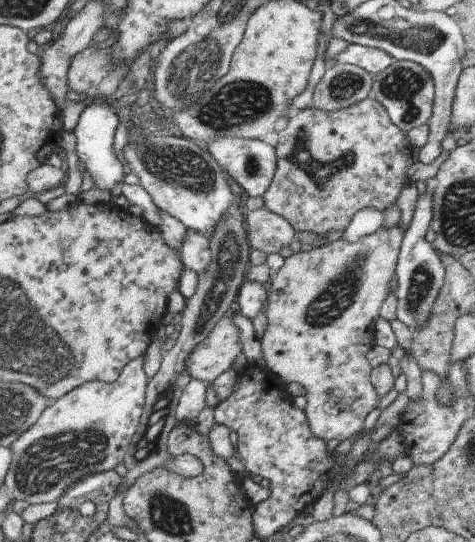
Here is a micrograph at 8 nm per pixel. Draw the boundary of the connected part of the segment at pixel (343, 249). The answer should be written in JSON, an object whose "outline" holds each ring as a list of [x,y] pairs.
{"outline":[[[399,223],[391,228],[381,225],[374,233],[356,242],[339,239],[309,251],[293,253],[270,280],[265,308],[268,326],[264,335],[259,337],[262,352],[268,367],[283,382],[297,382],[306,388],[308,404],[304,411],[311,420],[313,434],[323,440],[342,442],[362,432],[367,414],[379,404],[377,391],[370,381],[372,367],[367,352],[376,342],[374,322],[391,293],[391,278],[395,276],[403,236]]]}

